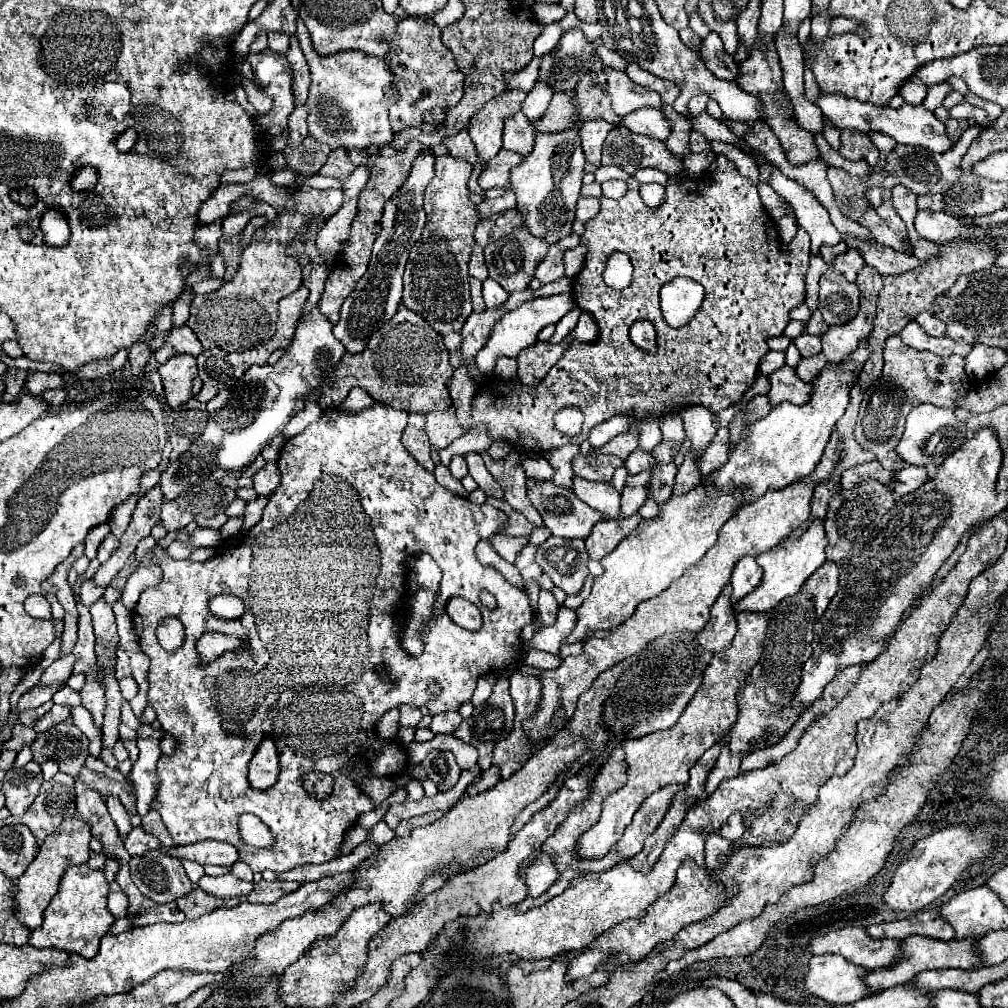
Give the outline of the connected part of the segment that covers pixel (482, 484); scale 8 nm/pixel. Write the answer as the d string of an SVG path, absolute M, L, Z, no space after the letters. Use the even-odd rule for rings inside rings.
M470 451L470 453L464 455L464 459L466 459L466 463L468 463L468 475L472 475L472 479L478 483L478 487L480 487L486 495L492 495L492 497L502 499L502 489L500 489L500 485L494 481L494 477L486 471L482 457L480 457L478 453Z

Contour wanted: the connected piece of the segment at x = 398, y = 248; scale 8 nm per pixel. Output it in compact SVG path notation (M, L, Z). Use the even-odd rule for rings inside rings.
M424 149L412 163L410 167L410 177L402 183L402 187L384 203L384 213L382 213L382 231L378 239L374 241L372 257L366 275L358 281L356 289L348 295L348 299L342 305L340 311L340 321L334 327L336 339L346 347L348 353L358 355L366 349L368 339L386 323L394 317L400 297L402 297L402 273L408 261L410 253L410 237L420 237L424 223L426 223L426 213L424 213L424 191L434 177L434 161L436 155L428 149Z

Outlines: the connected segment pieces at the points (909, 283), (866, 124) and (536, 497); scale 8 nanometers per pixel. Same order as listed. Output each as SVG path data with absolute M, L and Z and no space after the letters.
M990 237L984 239L984 241L954 241L950 245L940 245L938 249L938 257L928 259L922 263L922 267L914 269L914 271L908 271L908 273L902 273L898 277L888 277L884 279L884 287L878 295L878 315L874 319L874 331L870 335L870 347L872 347L872 357L868 359L868 363L864 365L858 381L860 385L866 389L872 381L876 381L880 377L880 371L882 371L882 351L884 351L884 343L890 335L896 335L900 333L918 313L922 311L934 311L936 309L936 297L944 291L948 291L956 279L960 275L970 275L974 271L980 271L980 269L986 269L986 267L992 267L994 265L994 259L996 259L996 251L992 249L992 243L990 243Z
M820 91L820 97L816 99L816 105L822 109L822 113L838 127L838 129L850 129L850 131L882 131L896 139L896 143L902 145L918 145L924 149L930 149L934 153L946 153L954 143L950 143L950 137L946 133L946 127L942 121L934 117L932 111L928 111L924 105L908 105L904 103L900 109L892 107L876 107L870 103L854 101L848 97L842 97L842 93L824 93Z
M526 477L526 489L528 489L526 495L528 495L530 503L536 507L536 511L540 513L544 525L552 531L552 535L566 537L566 539L574 539L574 537L586 539L590 535L592 527L602 521L602 513L598 513L596 509L588 507L570 489L564 489L564 487L556 485L556 483L552 483L552 481Z

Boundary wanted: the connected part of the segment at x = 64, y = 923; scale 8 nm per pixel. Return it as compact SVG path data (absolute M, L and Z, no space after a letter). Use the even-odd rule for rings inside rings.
M72 865L60 879L58 893L52 897L50 905L44 911L44 925L32 931L30 943L34 947L54 947L68 953L78 953L86 959L98 953L100 937L110 931L116 923L114 915L106 907L108 881L104 879L102 869L90 869L84 865Z

